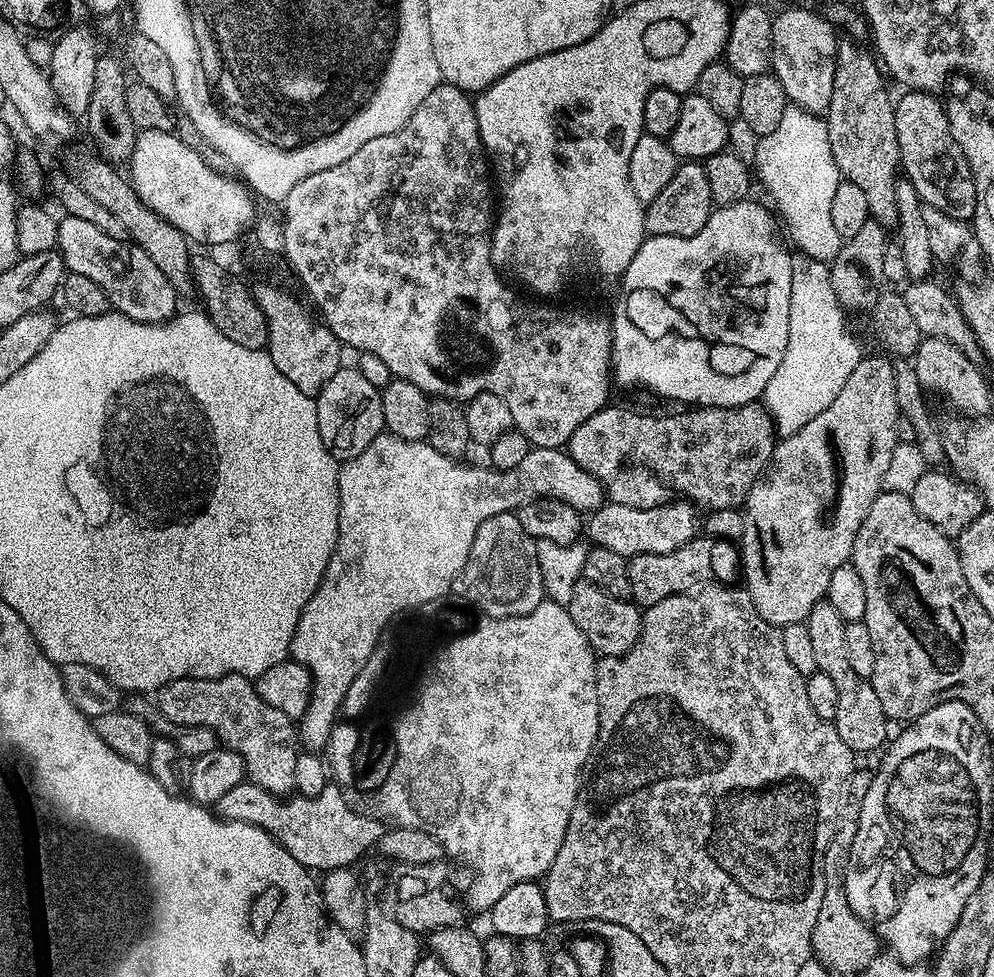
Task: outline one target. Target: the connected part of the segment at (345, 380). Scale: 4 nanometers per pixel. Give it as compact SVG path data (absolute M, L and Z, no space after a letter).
M342 366L326 386L314 397L318 414L318 434L331 450L337 461L343 462L362 454L376 436L385 431L382 414L381 389L375 388L362 378L359 367Z

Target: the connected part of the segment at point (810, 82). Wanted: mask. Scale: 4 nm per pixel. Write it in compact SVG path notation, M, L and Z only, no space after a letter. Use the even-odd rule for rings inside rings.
M784 8L775 13L772 21L772 63L770 71L782 82L782 90L795 107L813 114L827 113L830 94L834 94L834 66L836 65L837 29L827 15L811 12L808 8Z

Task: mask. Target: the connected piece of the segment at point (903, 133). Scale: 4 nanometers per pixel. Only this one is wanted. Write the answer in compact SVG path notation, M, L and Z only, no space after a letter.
M911 90L903 93L901 100L895 101L894 130L898 134L898 150L900 151L900 168L903 175L918 190L924 204L934 206L934 210L942 210L955 220L971 221L976 209L976 191L974 178L970 166L966 162L966 154L962 154L962 146L954 142L954 134L950 134L948 115L944 113L944 106L939 95L930 92L914 92Z

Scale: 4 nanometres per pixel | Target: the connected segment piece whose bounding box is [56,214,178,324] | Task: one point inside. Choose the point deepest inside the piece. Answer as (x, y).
(133, 286)

